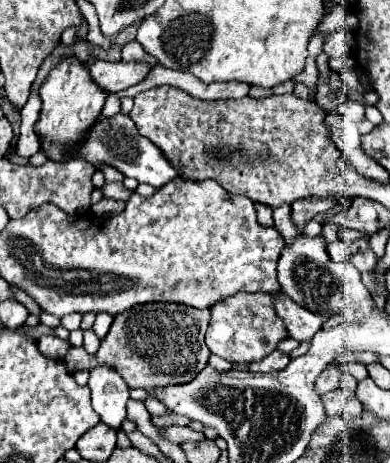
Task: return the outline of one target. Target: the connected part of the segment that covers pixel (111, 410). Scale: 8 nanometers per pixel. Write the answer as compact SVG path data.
M94 367L90 369L88 387L92 391L92 407L100 415L100 419L118 429L126 419L126 403L130 399L130 387L126 381L110 367Z

